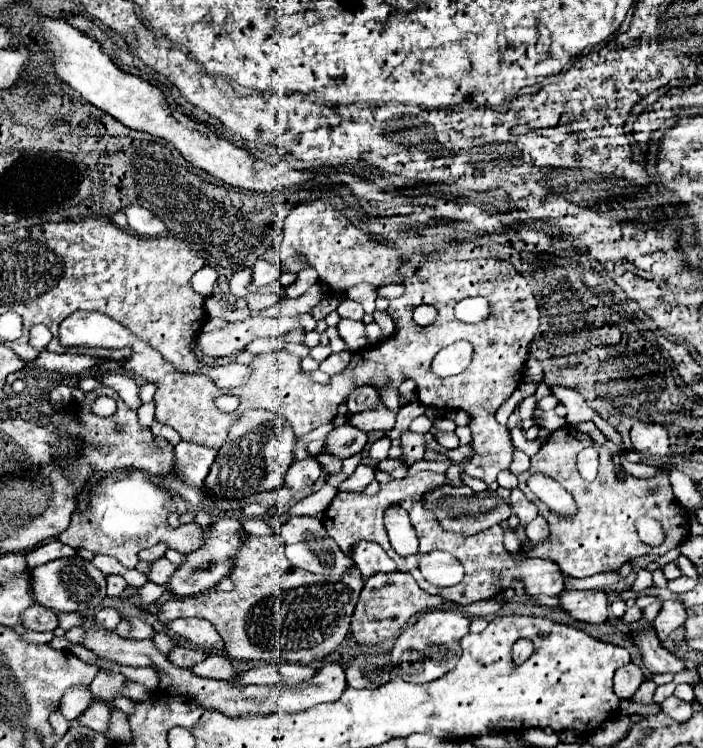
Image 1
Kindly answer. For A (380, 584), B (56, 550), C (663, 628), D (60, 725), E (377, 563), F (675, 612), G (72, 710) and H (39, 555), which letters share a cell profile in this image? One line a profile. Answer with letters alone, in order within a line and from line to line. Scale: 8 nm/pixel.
A
B H
C F
D
E
G

